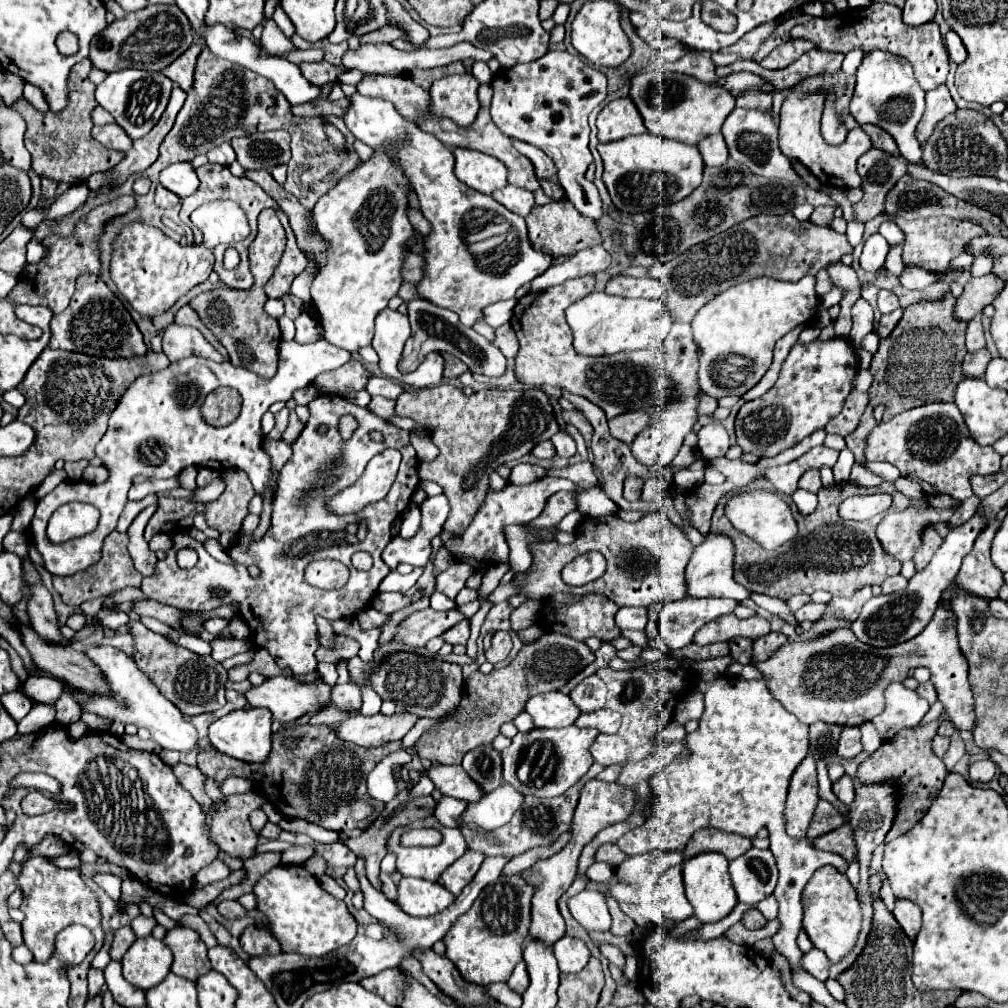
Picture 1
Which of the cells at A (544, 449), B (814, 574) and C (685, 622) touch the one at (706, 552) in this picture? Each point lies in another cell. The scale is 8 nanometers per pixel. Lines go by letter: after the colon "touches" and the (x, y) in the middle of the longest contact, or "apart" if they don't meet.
A: apart
B: touches (733, 560)
C: touches (712, 597)

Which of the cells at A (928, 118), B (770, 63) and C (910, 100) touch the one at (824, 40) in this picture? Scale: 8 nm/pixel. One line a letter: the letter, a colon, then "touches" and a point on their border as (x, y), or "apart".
A: touches (936, 87)
B: touches (805, 39)
C: touches (903, 58)

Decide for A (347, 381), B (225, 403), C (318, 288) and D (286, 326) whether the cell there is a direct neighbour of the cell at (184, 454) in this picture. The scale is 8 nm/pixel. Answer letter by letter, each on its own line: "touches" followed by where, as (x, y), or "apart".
A: touches (330, 370)
B: touches (204, 402)
C: touches (336, 345)
D: touches (288, 340)

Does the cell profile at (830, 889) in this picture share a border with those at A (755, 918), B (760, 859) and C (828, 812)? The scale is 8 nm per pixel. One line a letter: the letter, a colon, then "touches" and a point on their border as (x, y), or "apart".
A: apart
B: apart
C: apart

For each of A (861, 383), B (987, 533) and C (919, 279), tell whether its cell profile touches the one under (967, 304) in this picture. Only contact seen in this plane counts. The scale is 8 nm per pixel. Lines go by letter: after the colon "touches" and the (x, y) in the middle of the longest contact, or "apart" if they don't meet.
A: apart
B: apart
C: apart

